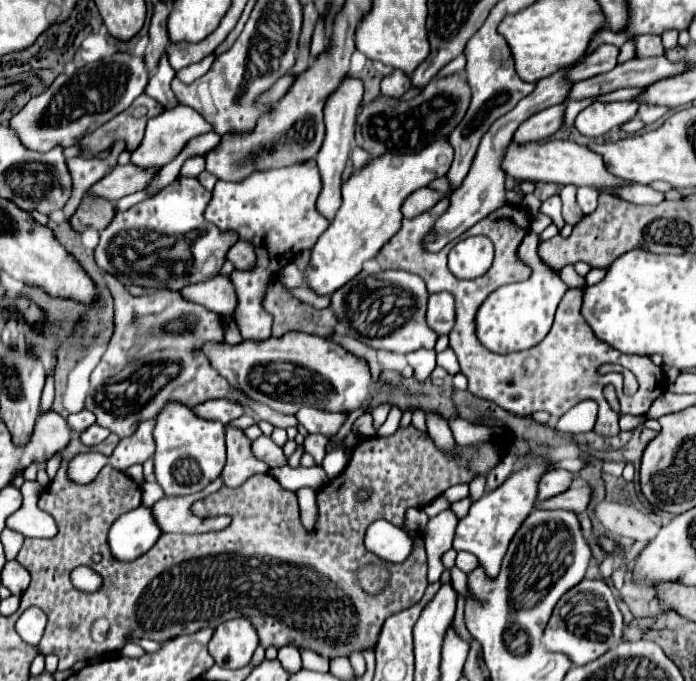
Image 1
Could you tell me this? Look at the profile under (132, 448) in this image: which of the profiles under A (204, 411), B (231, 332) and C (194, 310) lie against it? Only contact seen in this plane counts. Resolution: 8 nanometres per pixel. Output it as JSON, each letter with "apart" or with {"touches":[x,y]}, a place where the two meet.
{"A":"apart","B":"apart","C":{"touches":[136,428]}}

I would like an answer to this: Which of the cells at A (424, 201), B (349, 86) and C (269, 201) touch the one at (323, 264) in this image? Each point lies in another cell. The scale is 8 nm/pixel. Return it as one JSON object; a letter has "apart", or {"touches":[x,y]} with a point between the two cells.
{"A":{"touches":[406,198]},"B":{"touches":[340,203]},"C":{"touches":[320,235]}}

